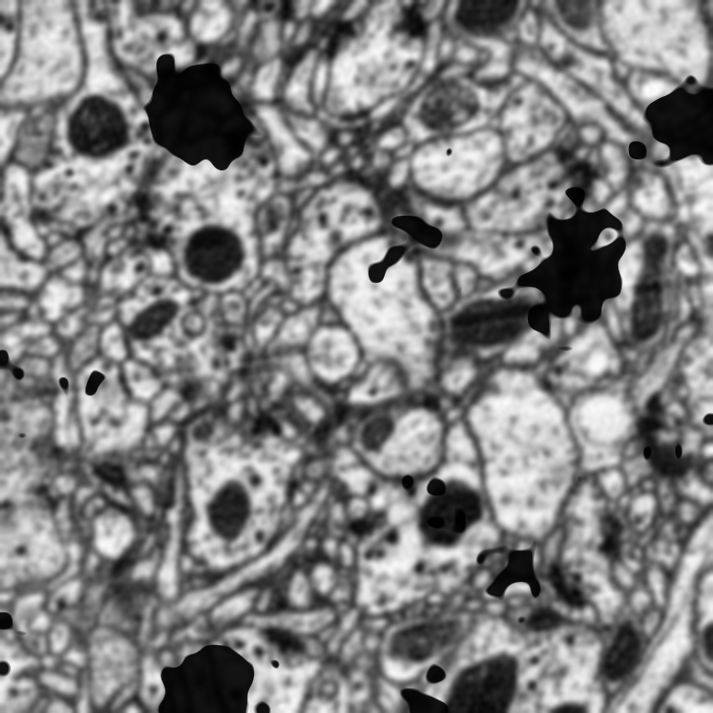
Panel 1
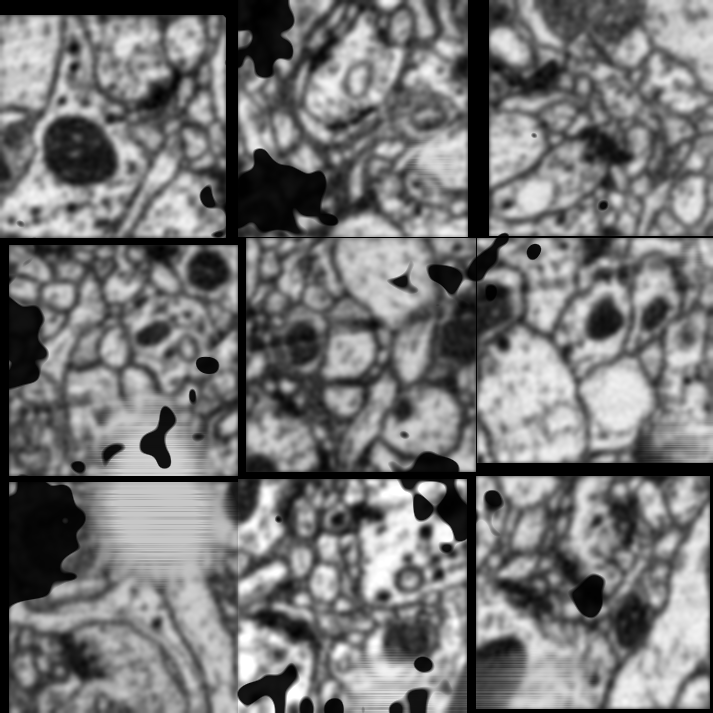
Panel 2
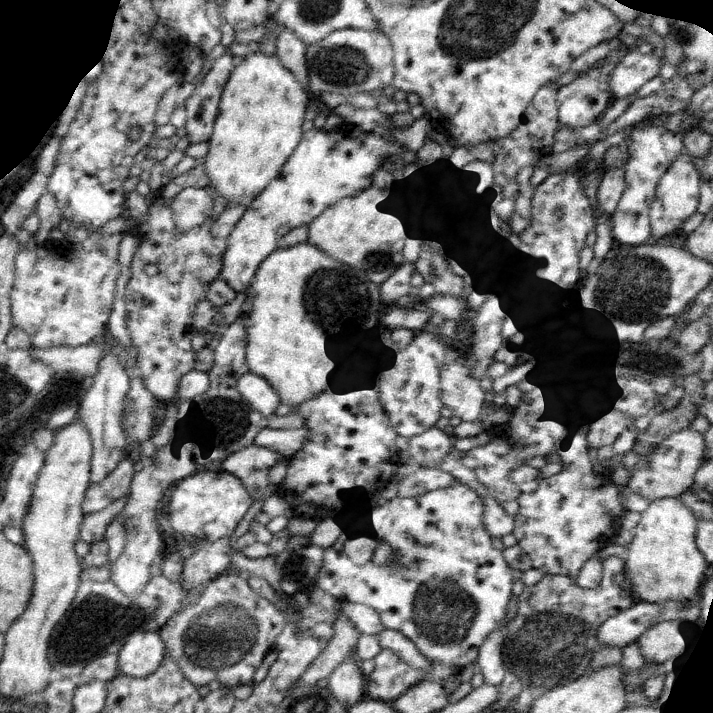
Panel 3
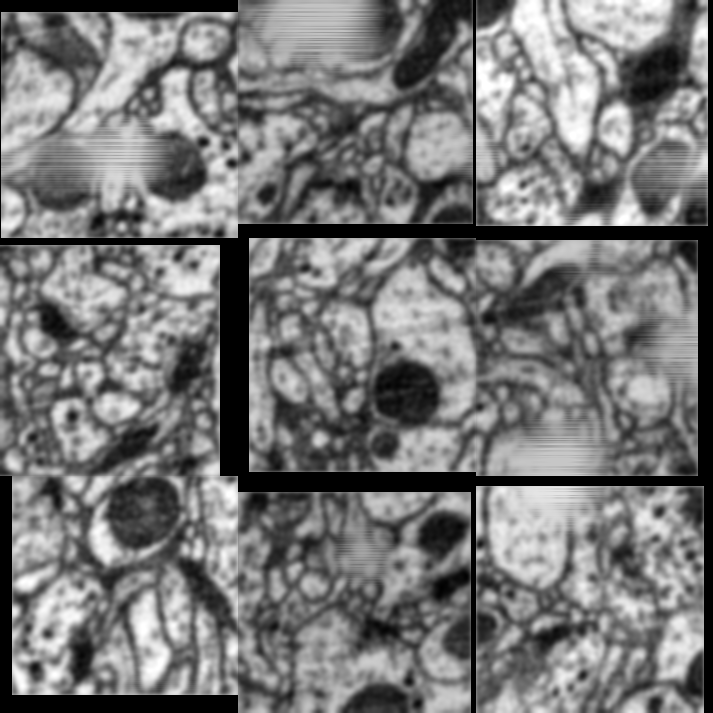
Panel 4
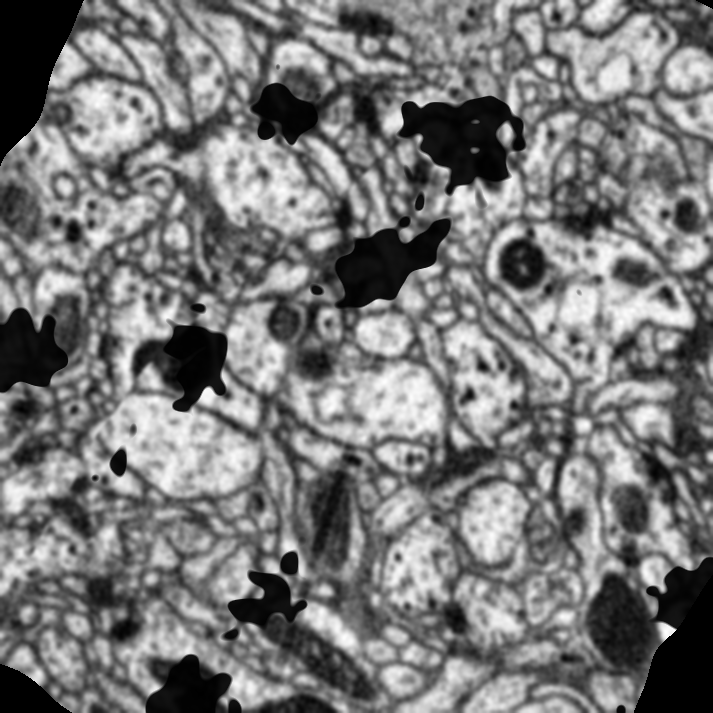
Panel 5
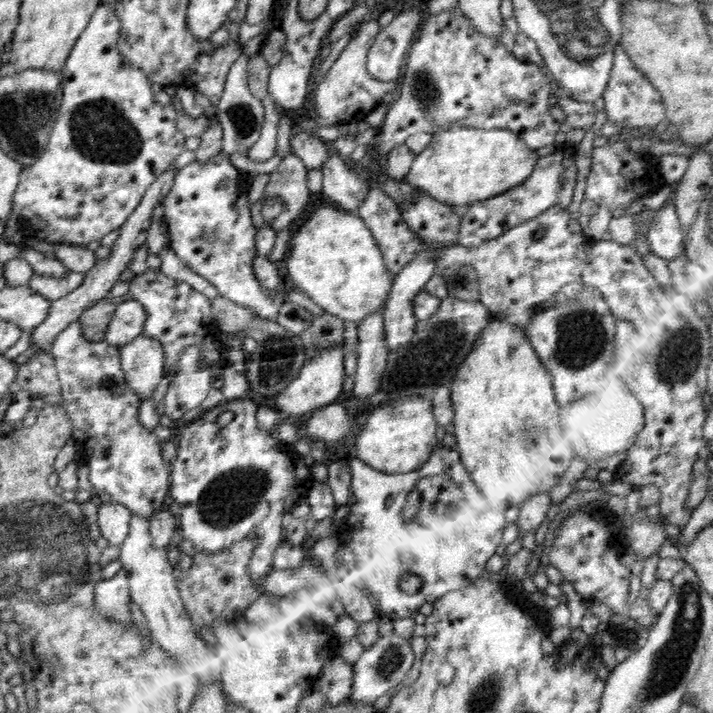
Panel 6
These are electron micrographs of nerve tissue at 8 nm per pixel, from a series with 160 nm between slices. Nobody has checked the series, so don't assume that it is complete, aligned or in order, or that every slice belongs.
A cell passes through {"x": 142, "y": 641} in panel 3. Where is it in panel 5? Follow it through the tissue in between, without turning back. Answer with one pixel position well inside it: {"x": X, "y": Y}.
{"x": 655, "y": 573}

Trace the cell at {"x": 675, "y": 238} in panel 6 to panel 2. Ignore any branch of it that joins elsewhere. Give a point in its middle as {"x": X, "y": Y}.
{"x": 688, "y": 202}

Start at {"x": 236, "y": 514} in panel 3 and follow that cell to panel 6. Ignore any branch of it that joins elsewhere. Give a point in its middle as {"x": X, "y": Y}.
{"x": 464, "y": 165}

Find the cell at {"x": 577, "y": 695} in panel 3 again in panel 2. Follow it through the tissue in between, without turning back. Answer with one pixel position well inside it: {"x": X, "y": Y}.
{"x": 31, "y": 23}

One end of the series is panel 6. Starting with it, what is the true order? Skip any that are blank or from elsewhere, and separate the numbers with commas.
6, 2, 1, 5, 4, 3

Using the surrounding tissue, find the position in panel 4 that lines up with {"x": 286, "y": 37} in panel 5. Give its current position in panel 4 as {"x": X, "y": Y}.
{"x": 104, "y": 546}

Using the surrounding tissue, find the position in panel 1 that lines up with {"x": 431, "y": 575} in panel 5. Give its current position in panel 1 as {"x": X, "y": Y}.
{"x": 528, "y": 192}

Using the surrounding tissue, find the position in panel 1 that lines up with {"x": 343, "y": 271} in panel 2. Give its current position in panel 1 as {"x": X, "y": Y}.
{"x": 322, "y": 285}

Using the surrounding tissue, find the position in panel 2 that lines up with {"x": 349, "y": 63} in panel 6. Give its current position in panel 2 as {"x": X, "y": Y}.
{"x": 333, "y": 69}

